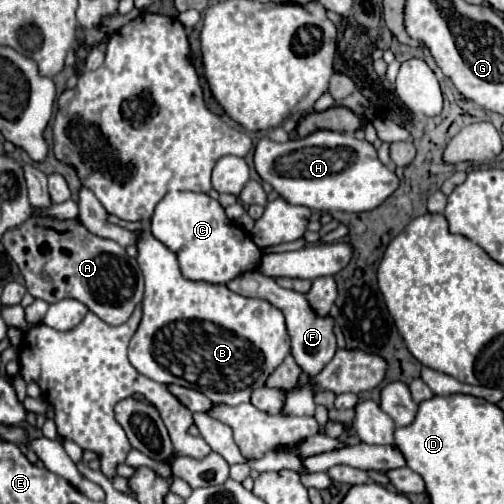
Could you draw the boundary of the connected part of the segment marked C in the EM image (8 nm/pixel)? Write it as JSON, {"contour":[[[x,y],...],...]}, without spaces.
{"contour":[[[166,193],[152,213],[150,231],[162,245],[176,253],[182,275],[190,281],[226,285],[238,275],[258,269],[262,261],[262,249],[252,241],[252,235],[236,221],[230,221],[224,207],[206,193]]]}

